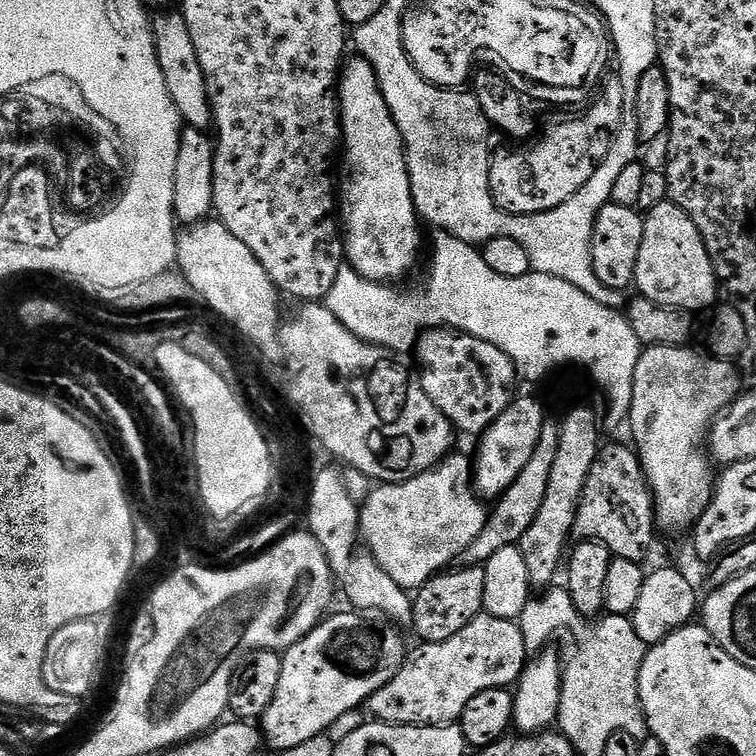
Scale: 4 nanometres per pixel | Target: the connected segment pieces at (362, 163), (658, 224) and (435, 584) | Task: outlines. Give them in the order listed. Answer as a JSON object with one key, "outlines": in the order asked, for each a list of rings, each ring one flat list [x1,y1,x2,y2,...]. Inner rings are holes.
{"outlines":[[[363,58,349,59,340,69,338,77,338,99,340,101,340,135,342,137,342,156,344,152,344,173,338,176,338,219,342,225,342,239,344,242,344,254,347,263,360,276,368,280,377,282,396,282,399,276,404,276,416,264,416,251,420,248,420,228,421,221,416,214,414,198,410,190,410,174,408,173,408,163,404,157,404,139,386,106,386,98,382,98,382,90,378,86,378,78,370,66]],[[671,202,651,208,644,216,642,250,638,250,634,281,634,288,637,288,635,291,658,306,697,314,703,308,711,309,717,303,716,287,716,271,706,250,706,242,702,242,698,226,690,222,690,214]],[[456,566,431,576,412,596,411,631,416,631,416,640,433,644,454,638,465,626,470,626,474,618,484,612,486,594,486,574,480,566],[458,567,458,568,456,568],[453,571,453,572,452,572]]]}

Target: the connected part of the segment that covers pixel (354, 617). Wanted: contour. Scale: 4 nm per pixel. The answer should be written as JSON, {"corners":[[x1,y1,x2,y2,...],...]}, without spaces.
{"corners":[[360,610,347,611,321,620,314,630,310,630,310,634,306,634,306,638,283,653,278,688,262,717,262,736,267,747,269,744,273,748,273,753,294,750,294,746,302,746,302,742,310,742,310,738,325,735,340,715,360,708,373,694,382,690,382,686,386,686,386,682,390,682,390,678,394,678,404,665,406,647,404,636,400,633,403,631,397,625,383,618,373,618]]}

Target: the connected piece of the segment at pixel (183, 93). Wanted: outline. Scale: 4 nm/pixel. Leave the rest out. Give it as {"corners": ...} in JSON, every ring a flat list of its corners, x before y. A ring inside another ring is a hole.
{"corners":[[179,10,164,11,157,11,151,17,150,23,154,50,158,54,158,66,162,66,162,78,166,78,166,90,178,110,181,121,187,127,211,129,213,127,212,107,206,90,206,78,202,74,202,65,198,62,198,53,194,50,190,30,186,30,184,13]]}

